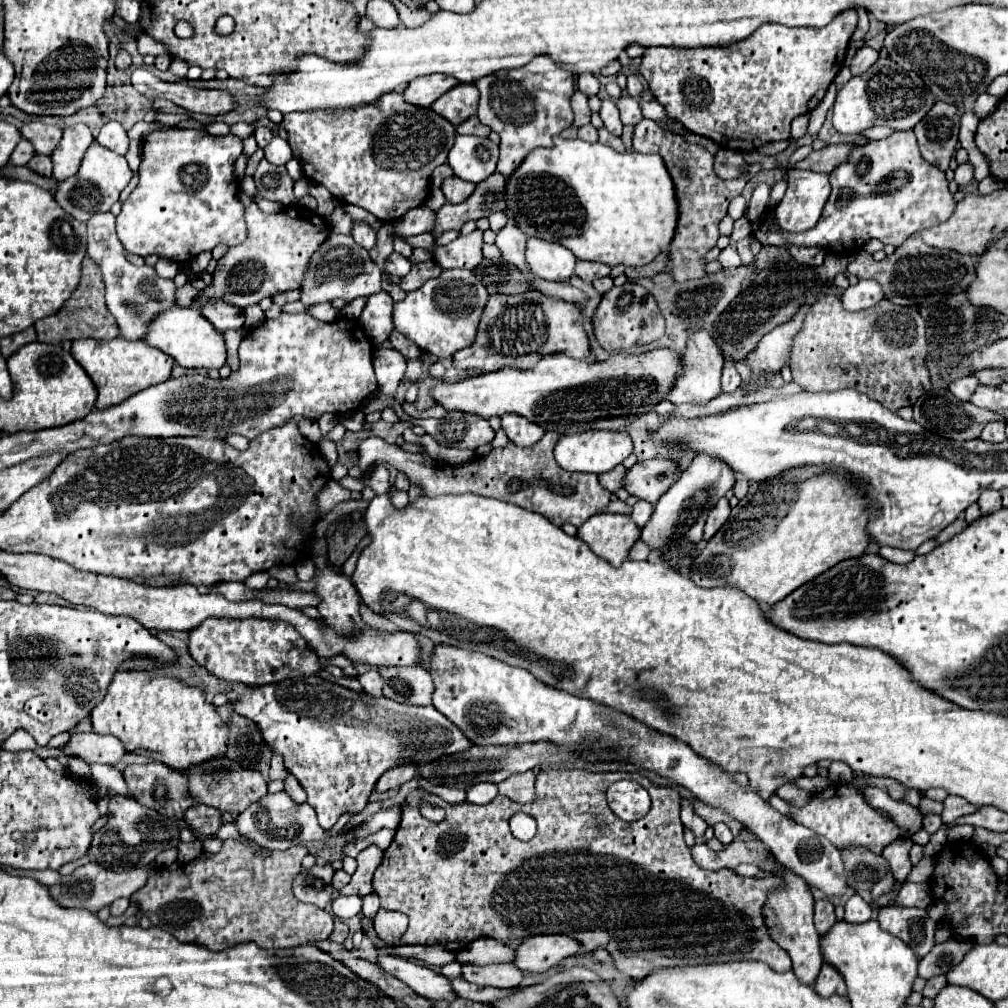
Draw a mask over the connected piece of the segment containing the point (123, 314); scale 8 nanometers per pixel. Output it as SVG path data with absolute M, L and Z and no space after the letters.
M93 215L87 221L87 257L91 257L101 273L105 283L105 299L111 315L115 317L121 335L127 339L141 339L145 335L147 323L163 309L175 305L175 283L169 279L161 279L155 275L155 269L149 265L135 267L127 259L127 251L121 245L117 231L115 231L115 215Z

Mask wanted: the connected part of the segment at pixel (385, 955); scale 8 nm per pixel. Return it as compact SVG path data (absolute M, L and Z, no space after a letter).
M387 947L379 949L377 965L381 969L385 969L387 973L395 975L397 979L401 979L405 985L409 985L421 997L427 997L433 1001L455 997L447 977L443 977L439 971L433 971L433 969L421 967L409 959L401 959L397 955L391 955L387 951Z

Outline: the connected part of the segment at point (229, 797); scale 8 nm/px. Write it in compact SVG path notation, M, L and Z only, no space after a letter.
M221 755L209 761L203 761L201 765L193 765L185 771L187 775L187 787L189 795L195 803L205 803L209 807L215 807L219 811L227 813L243 813L253 801L261 799L267 793L267 783L263 775L257 773L257 769L241 769L235 761L229 761L229 757Z

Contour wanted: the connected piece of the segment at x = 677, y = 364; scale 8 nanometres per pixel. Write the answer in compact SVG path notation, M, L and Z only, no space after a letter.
M653 349L645 353L617 353L611 355L607 361L589 361L589 359L571 359L563 353L547 355L541 359L533 369L521 371L513 367L505 367L499 371L491 373L481 373L477 377L445 385L437 383L431 389L431 395L437 403L441 403L447 411L467 411L467 413L477 413L485 419L493 415L503 415L503 413L517 413L527 417L529 421L541 425L545 431L557 431L561 435L567 433L583 433L589 429L607 429L607 431L619 431L621 427L629 425L635 421L637 415L653 411L655 405L663 399L667 399L669 391L673 389L677 377L683 373L683 357L679 351L673 349Z

